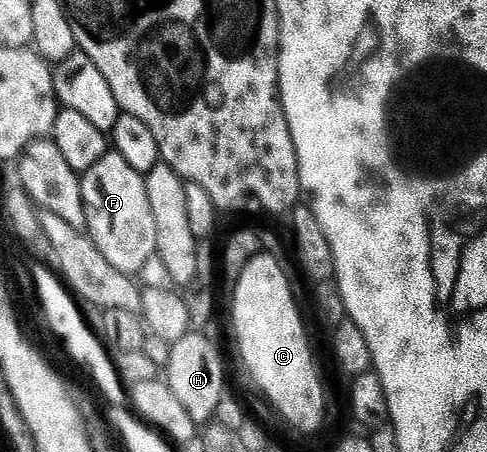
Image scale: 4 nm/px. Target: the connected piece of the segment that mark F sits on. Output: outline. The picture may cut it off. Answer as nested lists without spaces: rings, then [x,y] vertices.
[[[116,150],[106,151],[95,166],[91,166],[81,176],[81,189],[85,203],[85,223],[87,235],[93,244],[115,266],[115,270],[126,274],[140,273],[145,265],[154,259],[157,250],[157,227],[155,214],[151,210],[151,198],[147,194],[145,176],[137,172]]]

